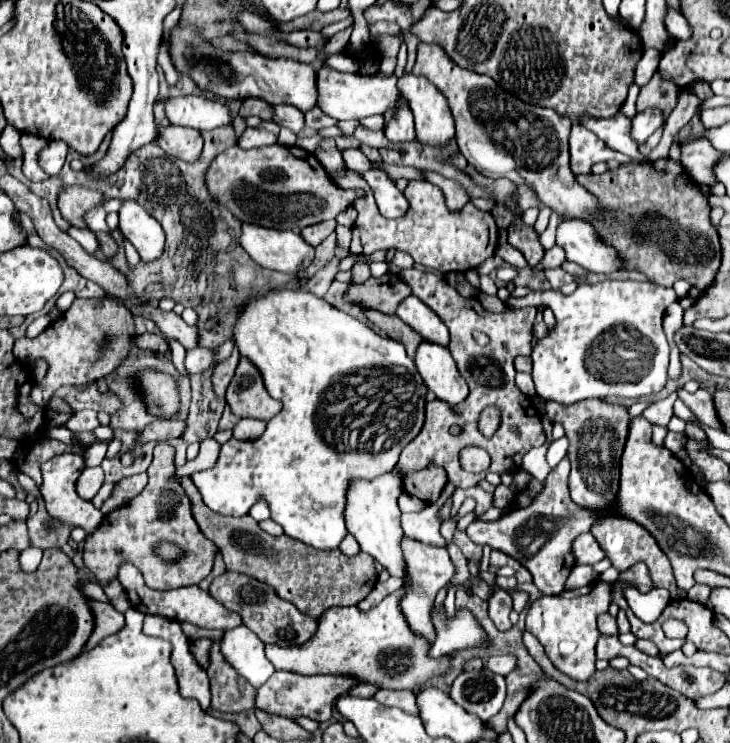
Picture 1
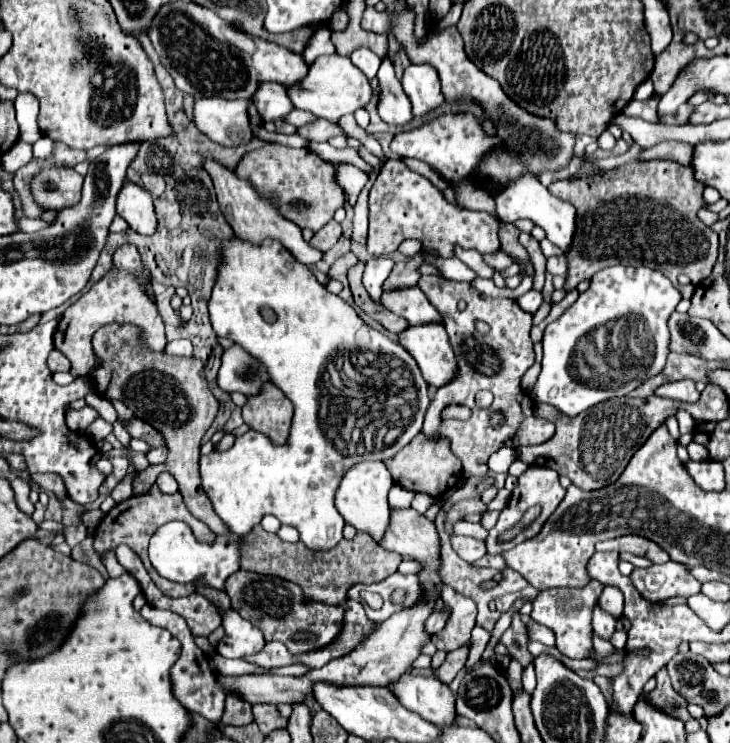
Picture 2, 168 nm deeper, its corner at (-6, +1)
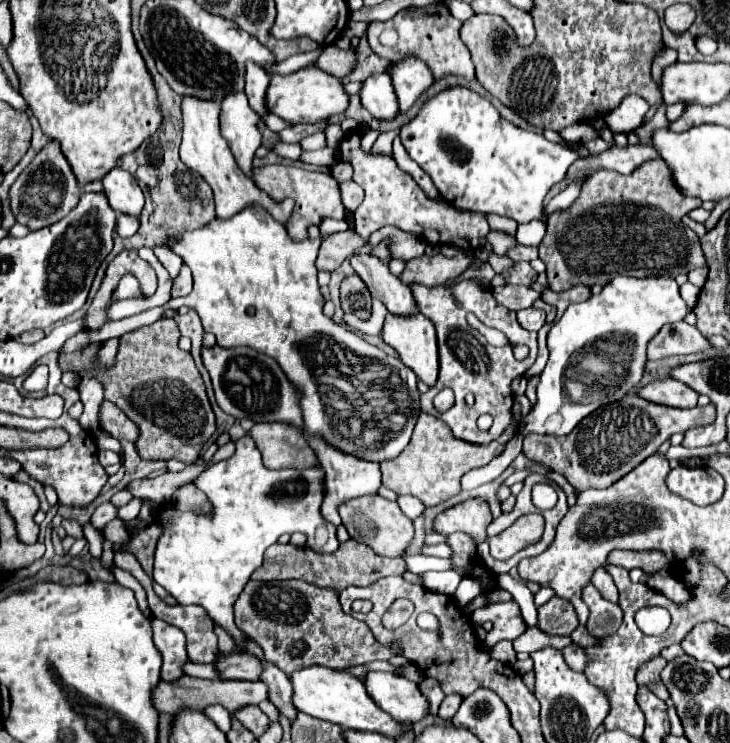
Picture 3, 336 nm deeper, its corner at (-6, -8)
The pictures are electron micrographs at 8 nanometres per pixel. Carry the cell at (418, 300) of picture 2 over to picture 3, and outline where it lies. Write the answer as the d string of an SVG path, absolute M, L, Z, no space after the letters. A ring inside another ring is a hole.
M354 254L350 258L350 266L364 280L370 294L380 302L384 302L388 312L400 316L410 316L418 312L410 288L390 272L386 262L370 254Z

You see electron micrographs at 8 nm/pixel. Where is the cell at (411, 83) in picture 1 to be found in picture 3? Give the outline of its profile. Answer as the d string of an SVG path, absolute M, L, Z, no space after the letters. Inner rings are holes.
M406 56L404 60L394 62L390 68L390 76L402 112L406 112L418 100L418 96L434 82L430 68L416 56Z

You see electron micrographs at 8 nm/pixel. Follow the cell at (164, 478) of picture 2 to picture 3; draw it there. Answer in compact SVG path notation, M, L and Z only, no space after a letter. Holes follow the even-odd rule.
M202 462L186 467L180 472L166 472L158 478L142 478L142 480L132 480L126 490L130 490L132 496L136 498L146 498L156 504L168 504L174 490L180 488L182 484L194 481L202 472Z

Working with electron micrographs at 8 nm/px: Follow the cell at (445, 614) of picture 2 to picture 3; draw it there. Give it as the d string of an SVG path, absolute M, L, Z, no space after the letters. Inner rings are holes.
M250 580L234 604L234 618L242 632L262 644L266 660L286 674L312 664L344 670L376 660L388 661L399 650L398 644L389 647L374 640L364 622L344 614L334 588L318 588L304 580Z

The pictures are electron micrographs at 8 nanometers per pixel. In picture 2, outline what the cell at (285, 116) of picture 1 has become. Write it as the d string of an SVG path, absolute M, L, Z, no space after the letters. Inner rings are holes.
M260 83L252 101L262 115L262 121L284 119L294 109L290 97L286 95L286 89L278 83Z

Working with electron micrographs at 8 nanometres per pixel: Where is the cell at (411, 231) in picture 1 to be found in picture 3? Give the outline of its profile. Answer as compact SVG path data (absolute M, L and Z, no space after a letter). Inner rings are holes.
M358 130L348 132L340 146L340 160L348 160L352 164L352 180L364 188L364 200L354 212L356 220L356 232L368 240L370 232L394 224L400 230L406 230L410 234L420 234L428 244L452 244L462 250L480 248L486 244L486 234L490 232L486 214L482 212L468 212L468 210L456 210L452 204L432 200L424 194L424 190L414 182L414 178L400 170L392 156L386 154L370 154L364 152L360 146L362 134Z

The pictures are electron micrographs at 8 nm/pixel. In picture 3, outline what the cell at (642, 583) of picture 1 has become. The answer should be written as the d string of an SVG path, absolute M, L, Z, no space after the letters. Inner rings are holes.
M554 596L546 604L538 606L538 626L546 634L570 636L578 626L578 616L574 612L574 606Z

